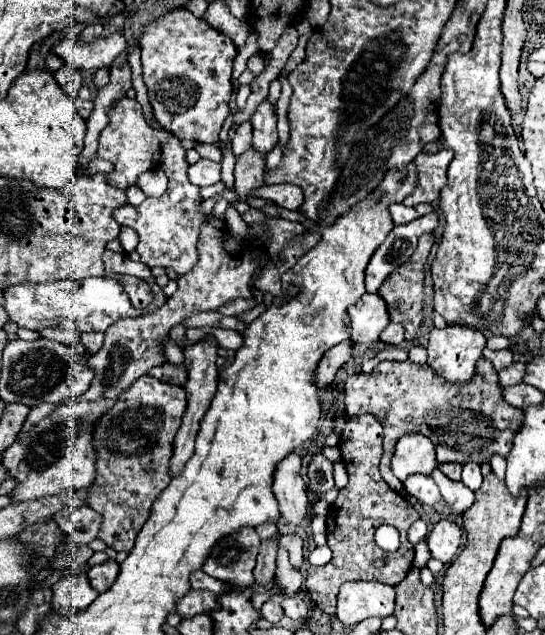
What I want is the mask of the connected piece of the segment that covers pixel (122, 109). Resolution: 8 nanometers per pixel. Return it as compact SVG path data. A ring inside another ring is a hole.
M123 97L123 101L119 101L119 105L115 105L115 109L111 111L111 117L109 117L109 125L99 135L99 153L97 155L101 159L113 161L115 169L109 173L109 181L119 187L125 187L125 189L135 185L137 177L143 171L155 169L159 165L161 143L153 135L153 129L147 125L137 99Z

